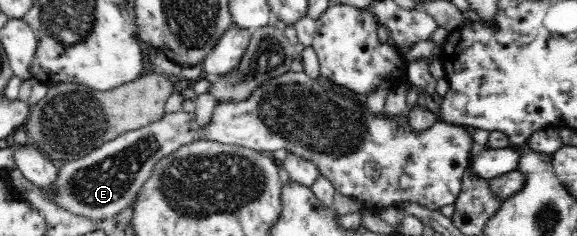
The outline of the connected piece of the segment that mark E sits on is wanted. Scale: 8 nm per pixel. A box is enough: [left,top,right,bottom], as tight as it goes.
[41,111,201,220]

